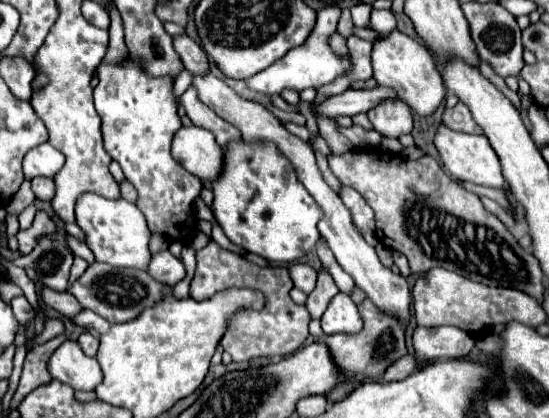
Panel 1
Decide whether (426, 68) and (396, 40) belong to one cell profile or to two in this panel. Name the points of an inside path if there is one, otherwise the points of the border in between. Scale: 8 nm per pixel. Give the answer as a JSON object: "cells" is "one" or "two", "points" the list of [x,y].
{"cells":"one","points":[[428,66]]}

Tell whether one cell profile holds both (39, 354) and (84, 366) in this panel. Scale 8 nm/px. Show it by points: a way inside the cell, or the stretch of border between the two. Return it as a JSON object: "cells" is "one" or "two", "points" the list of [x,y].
{"cells":"two","points":[[51,380],[47,370],[48,361],[52,353],[67,339]]}

